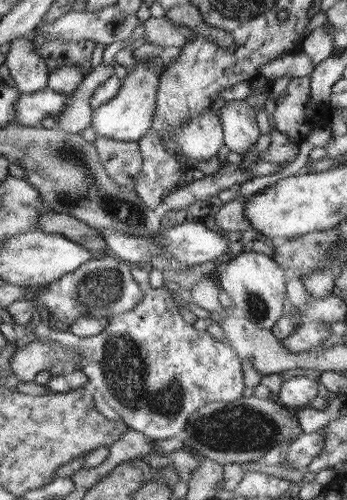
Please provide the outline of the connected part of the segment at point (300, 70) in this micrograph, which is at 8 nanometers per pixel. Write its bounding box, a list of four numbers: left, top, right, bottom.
[259,50,315,83]

